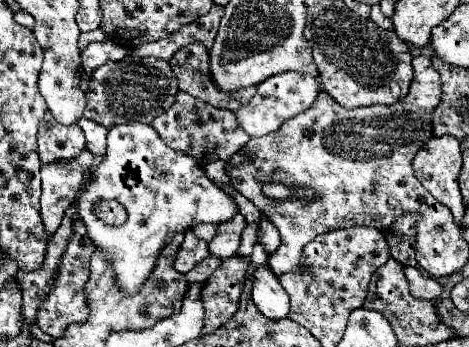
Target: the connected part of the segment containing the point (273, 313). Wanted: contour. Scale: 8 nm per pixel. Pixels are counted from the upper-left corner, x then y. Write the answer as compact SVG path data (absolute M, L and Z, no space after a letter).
M260 267L254 275L254 287L252 287L252 301L256 307L268 317L268 319L284 319L288 317L290 303L288 295L282 289L280 281L268 267Z

